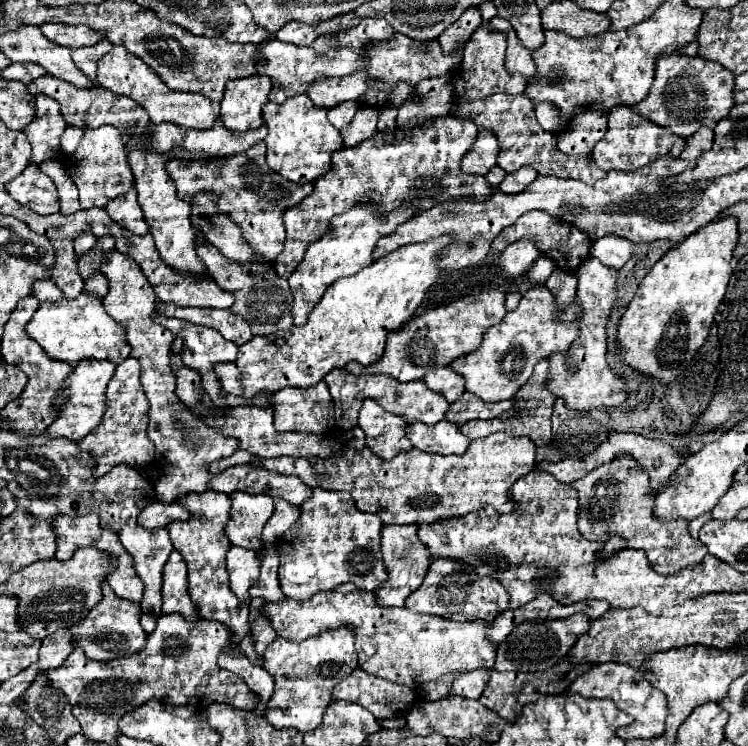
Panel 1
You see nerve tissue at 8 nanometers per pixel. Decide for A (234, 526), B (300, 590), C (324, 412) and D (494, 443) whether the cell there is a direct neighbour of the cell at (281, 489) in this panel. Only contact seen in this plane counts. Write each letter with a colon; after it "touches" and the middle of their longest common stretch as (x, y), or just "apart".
A: touches (251, 493)
B: touches (308, 497)
C: apart
D: touches (283, 474)

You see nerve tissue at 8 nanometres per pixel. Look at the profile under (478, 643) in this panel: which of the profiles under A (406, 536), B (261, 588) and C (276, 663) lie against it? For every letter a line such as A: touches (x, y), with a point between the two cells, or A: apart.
A: touches (385, 605)
B: touches (274, 601)
C: touches (322, 632)

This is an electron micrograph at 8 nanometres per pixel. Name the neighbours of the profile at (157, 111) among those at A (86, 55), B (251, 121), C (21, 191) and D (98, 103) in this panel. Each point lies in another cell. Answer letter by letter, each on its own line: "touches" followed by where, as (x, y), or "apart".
A: touches (98, 61)
B: touches (219, 109)
C: apart
D: touches (130, 98)

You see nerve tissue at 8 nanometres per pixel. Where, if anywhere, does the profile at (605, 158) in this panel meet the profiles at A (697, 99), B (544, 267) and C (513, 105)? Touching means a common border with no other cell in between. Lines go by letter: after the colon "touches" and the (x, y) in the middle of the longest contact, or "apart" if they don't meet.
A: touches (648, 119)
B: apart
C: touches (597, 164)

